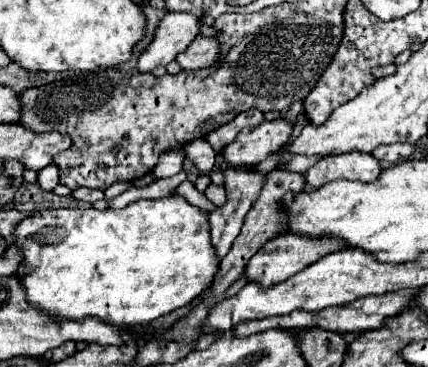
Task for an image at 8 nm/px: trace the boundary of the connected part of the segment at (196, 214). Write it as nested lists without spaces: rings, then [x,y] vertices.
[[[171,195],[171,197],[163,197],[163,199],[139,199],[123,209],[103,209],[103,211],[97,211],[97,209],[87,209],[87,211],[83,211],[83,209],[45,209],[45,211],[37,211],[33,217],[27,217],[17,225],[17,245],[25,253],[25,261],[17,275],[21,277],[23,285],[27,287],[29,303],[43,313],[63,317],[63,319],[83,319],[83,317],[91,315],[91,317],[99,317],[99,319],[103,319],[107,323],[115,323],[115,325],[137,325],[137,323],[147,325],[161,315],[167,315],[179,307],[185,307],[189,301],[193,301],[197,295],[201,295],[213,283],[213,277],[219,271],[219,257],[211,243],[211,227],[209,227],[207,211],[187,203],[187,199],[183,199],[179,195]]]

